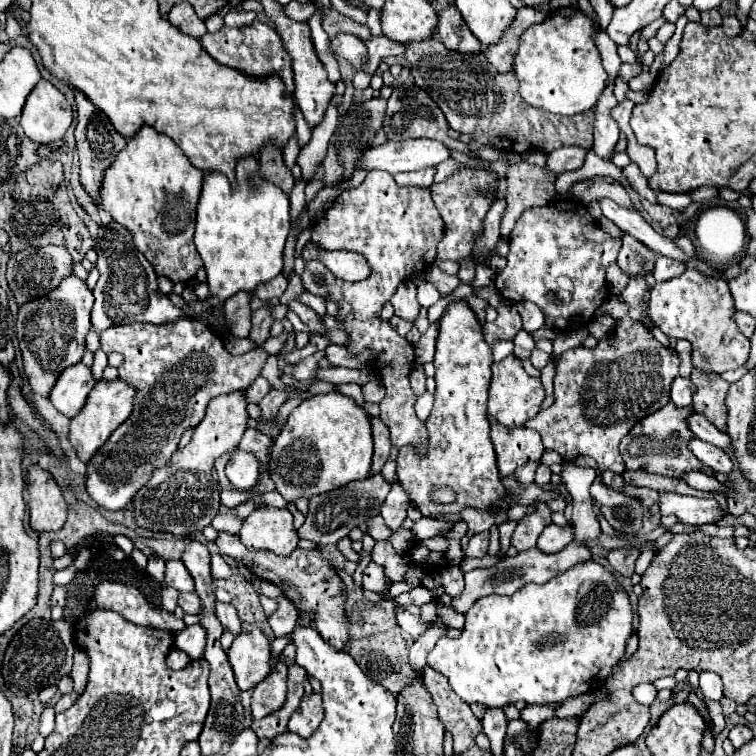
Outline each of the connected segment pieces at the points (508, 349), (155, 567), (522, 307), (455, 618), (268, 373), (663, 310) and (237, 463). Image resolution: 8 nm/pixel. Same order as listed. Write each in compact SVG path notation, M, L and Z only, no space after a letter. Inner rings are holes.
M498 340L494 346L492 346L492 360L494 362L500 362L504 360L506 356L510 356L514 350L514 344L510 340Z
M156 556L154 560L150 560L146 572L150 574L152 580L156 580L158 584L162 584L164 582L164 558L162 556Z
M522 302L522 304L518 304L518 312L520 312L520 316L522 316L522 322L524 322L524 330L526 332L534 332L534 330L538 330L540 326L544 326L544 322L546 322L546 316L544 316L544 312L536 306L536 304L532 304L532 302Z
M438 604L438 614L446 616L446 624L448 624L448 628L458 628L458 630L464 628L464 614L454 612L450 606Z
M270 355L261 371L261 376L264 377L274 388L284 390L285 384L282 383L277 372L280 372L278 369L277 357Z
M686 268L682 276L676 276L668 282L656 282L650 294L650 302L648 302L648 314L652 322L666 336L672 336L676 340L688 340L692 344L692 352L690 352L692 366L702 372L718 372L718 374L742 366L750 352L750 340L742 332L738 332L734 312L736 308L734 308L734 300L732 300L728 284L724 280L710 280L702 276L700 272L694 272L694 268Z
M236 450L236 454L230 458L230 462L228 462L224 472L226 472L226 478L230 480L230 484L236 490L248 490L248 488L256 486L258 460L250 452Z

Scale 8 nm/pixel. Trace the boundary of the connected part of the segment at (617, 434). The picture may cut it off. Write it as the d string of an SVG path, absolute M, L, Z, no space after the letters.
M610 296L604 300L604 304L596 310L596 315L608 313L616 320L614 332L600 340L594 350L588 348L574 348L562 354L560 364L556 368L556 378L554 378L554 404L542 412L538 412L534 418L526 420L526 428L536 430L544 446L548 450L556 450L558 454L584 454L596 460L598 468L612 470L622 474L626 470L622 456L618 452L620 440L630 432L630 428L640 422L644 416L660 410L662 406L668 404L670 400L670 384L678 376L678 354L670 348L664 348L660 342L652 338L652 332L644 328L642 324L634 322L628 316L628 304L622 302L620 296Z

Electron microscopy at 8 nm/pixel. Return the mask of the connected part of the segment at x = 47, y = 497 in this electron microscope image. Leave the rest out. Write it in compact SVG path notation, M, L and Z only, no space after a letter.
M38 464L26 468L26 492L30 526L36 532L60 530L66 522L68 504L64 494L50 472L42 470Z

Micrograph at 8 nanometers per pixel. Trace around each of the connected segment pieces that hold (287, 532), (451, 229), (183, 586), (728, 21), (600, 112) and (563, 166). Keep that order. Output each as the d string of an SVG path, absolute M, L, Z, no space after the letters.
M272 506L256 510L246 518L240 540L248 550L270 550L278 556L288 556L298 546L292 514Z
M462 168L456 174L452 174L450 178L442 180L440 184L432 184L432 198L434 204L446 224L446 234L438 244L438 260L456 260L460 262L462 258L472 254L472 246L474 246L474 238L482 232L482 222L486 212L490 210L492 198L490 192L492 188L498 184L498 176L494 172L486 172L486 170L470 170L470 168Z
M180 560L166 562L166 584L174 586L178 592L194 592L192 576Z
M726 16L722 20L722 30L726 36L738 36L742 34L742 28L740 28L740 22L736 20L736 16Z
M606 82L606 88L602 90L596 106L594 106L594 146L592 150L602 158L610 160L612 150L618 142L620 128L616 120L610 116L610 110L616 106L614 98L614 82Z
M564 146L548 154L546 168L554 174L562 174L568 170L578 170L584 164L586 150L580 146Z

